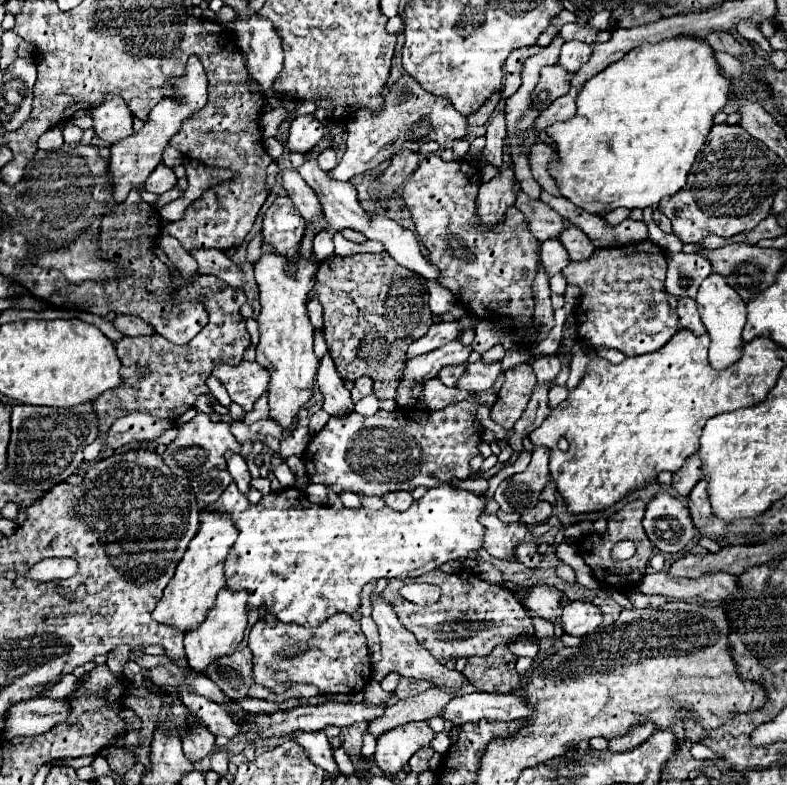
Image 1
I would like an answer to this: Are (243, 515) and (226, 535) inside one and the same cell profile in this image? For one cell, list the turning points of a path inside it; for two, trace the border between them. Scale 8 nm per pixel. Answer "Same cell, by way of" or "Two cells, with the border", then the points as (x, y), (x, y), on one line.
Two cells, with the border (206, 507), (210, 511), (218, 510), (219, 512), (230, 514), (239, 531), (239, 537), (233, 544), (224, 563), (226, 585)

